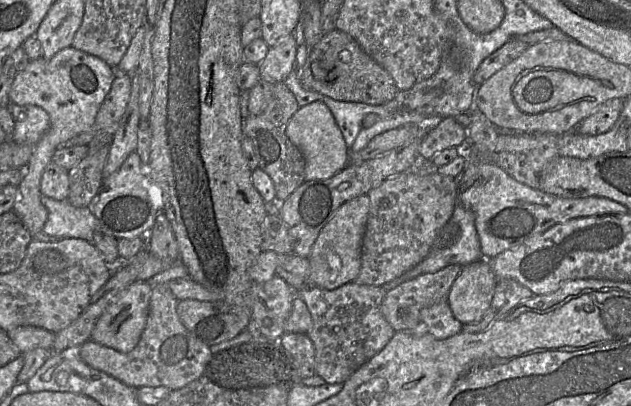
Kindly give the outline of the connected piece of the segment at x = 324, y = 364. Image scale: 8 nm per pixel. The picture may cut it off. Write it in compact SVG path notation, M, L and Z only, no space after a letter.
M356 281L332 290L305 287L295 291L311 313L312 328L306 335L314 345L316 375L327 384L343 383L393 337L395 331L381 313L386 291L383 286L361 285Z

